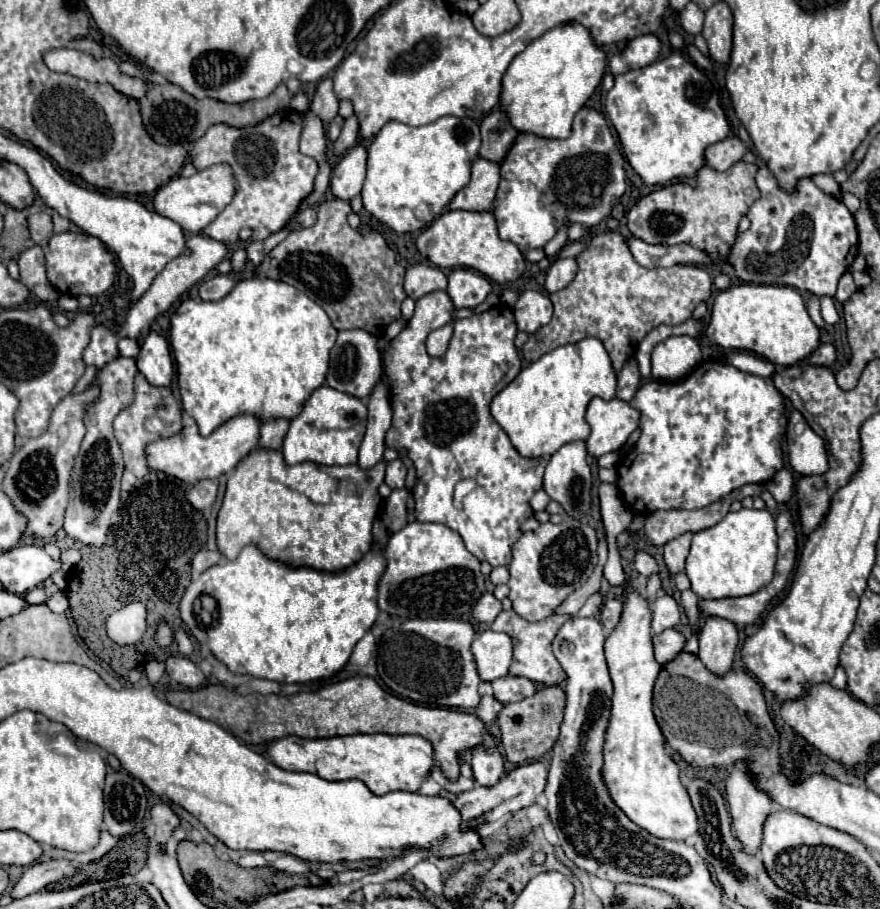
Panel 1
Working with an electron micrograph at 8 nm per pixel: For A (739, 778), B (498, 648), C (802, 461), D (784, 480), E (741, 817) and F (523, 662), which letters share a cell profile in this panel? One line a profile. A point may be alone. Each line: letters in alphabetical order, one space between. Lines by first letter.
A E
B
C
D
F

